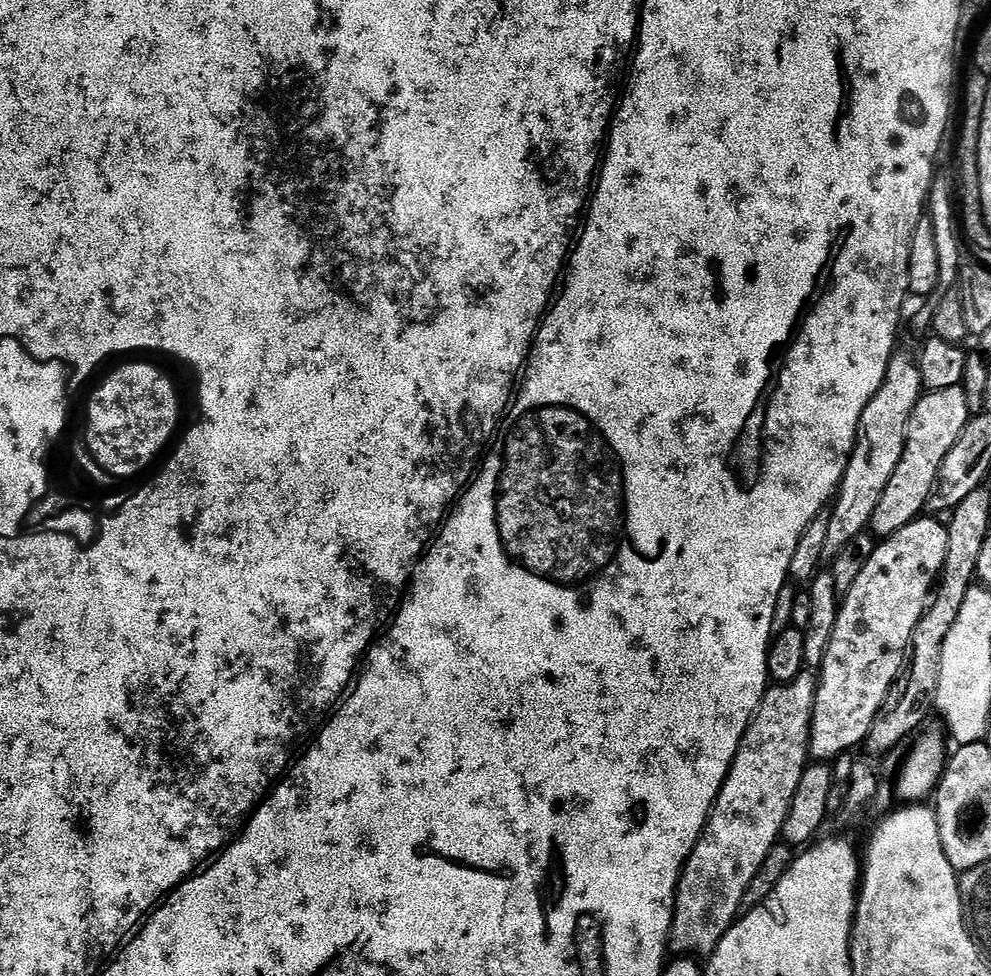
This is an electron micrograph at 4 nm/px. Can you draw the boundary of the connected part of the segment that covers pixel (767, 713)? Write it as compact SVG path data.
M805 670L798 674L798 678L794 678L794 682L772 684L764 693L756 715L749 722L746 734L738 746L732 769L729 770L716 804L712 807L708 827L694 846L690 858L684 863L676 887L676 909L672 912L670 948L673 953L676 951L676 954L683 954L688 958L707 957L741 915L742 898L750 882L754 882L762 862L766 862L766 854L770 854L772 847L781 839L794 790L798 790L798 782L810 763L808 739L817 683L817 673Z

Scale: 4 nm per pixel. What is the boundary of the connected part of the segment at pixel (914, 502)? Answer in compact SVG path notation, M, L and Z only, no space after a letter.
M961 386L925 391L921 395L910 418L902 462L898 462L898 470L894 470L890 482L886 482L886 490L882 490L882 499L874 509L870 525L873 536L883 538L894 535L927 509L930 494L936 489L942 462L946 462L946 454L950 454L954 442L958 442L969 419L966 394Z

